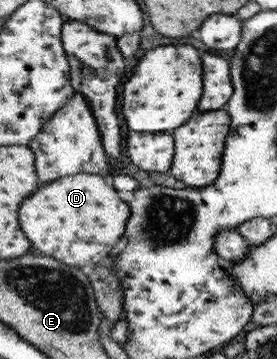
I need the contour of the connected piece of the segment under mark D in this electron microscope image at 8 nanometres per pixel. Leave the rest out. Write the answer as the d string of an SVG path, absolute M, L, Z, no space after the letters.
M92 173L57 179L56 183L50 183L32 195L22 207L24 231L28 231L36 249L77 268L104 262L112 253L112 247L122 241L120 237L130 218L130 209L120 201L118 193L108 187L102 177Z

